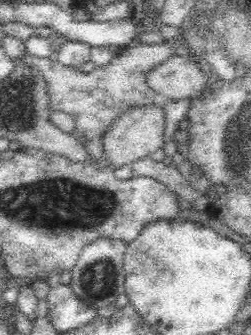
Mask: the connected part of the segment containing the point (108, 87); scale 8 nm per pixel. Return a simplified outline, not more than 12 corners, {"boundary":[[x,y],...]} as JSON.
{"boundary":[[179,42],[121,50],[89,74],[25,54],[51,108],[77,136],[99,142],[125,110],[159,96],[147,74],[181,54]]}

